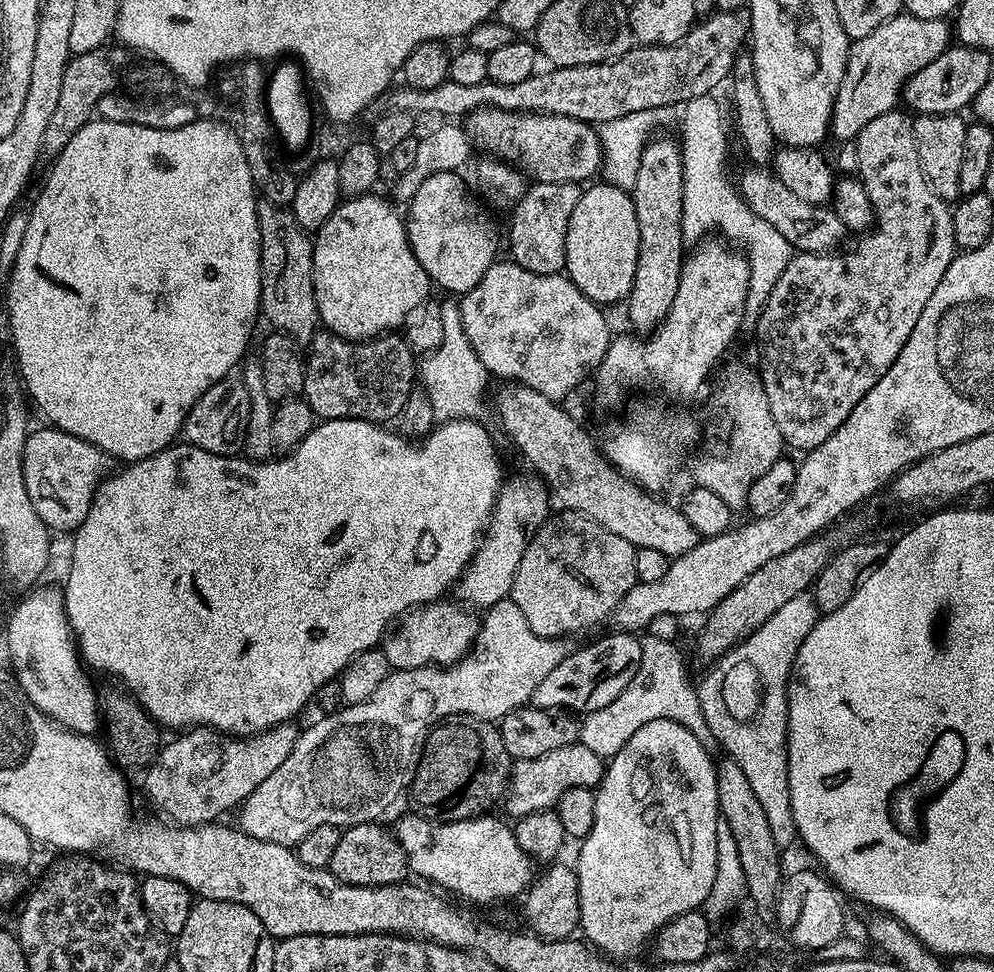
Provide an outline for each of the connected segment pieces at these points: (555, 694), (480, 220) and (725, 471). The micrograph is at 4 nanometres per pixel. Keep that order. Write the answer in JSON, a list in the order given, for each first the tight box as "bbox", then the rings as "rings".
[{"bbox":[531,630,640,714],"rings":[[[612,630],[609,636],[588,644],[585,648],[569,651],[568,656],[538,682],[531,703],[538,708],[567,710],[572,714],[587,714],[602,706],[610,706],[634,678],[640,665],[640,640],[633,633]]]},{"bbox":[406,172,498,294],"rings":[[[443,172],[426,178],[426,182],[422,182],[422,186],[418,186],[414,198],[407,205],[406,227],[408,241],[414,250],[414,258],[418,258],[422,270],[426,270],[429,281],[435,287],[437,284],[438,287],[445,288],[448,294],[463,294],[474,286],[478,286],[482,274],[486,274],[486,270],[498,256],[496,253],[496,228],[492,225],[491,218],[484,213],[485,205],[479,199],[476,200],[472,200],[460,174]]]},{"bbox":[691,364,786,510],"rings":[[[726,364],[715,373],[716,389],[708,404],[709,414],[716,419],[716,436],[705,438],[704,445],[692,464],[691,483],[698,488],[714,490],[714,494],[718,494],[726,506],[740,510],[747,505],[750,486],[754,486],[754,482],[762,478],[762,474],[766,474],[766,470],[770,470],[776,460],[781,459],[783,452],[780,451],[785,451],[786,445],[778,430],[778,422],[774,422],[774,414],[770,414],[770,402],[766,402],[766,390],[760,381],[759,371],[752,369],[751,372],[744,364]]]}]

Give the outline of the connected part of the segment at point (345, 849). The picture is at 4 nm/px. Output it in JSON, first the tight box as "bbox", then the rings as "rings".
{"bbox":[328,822,410,888],"rings":[[[373,822],[371,824],[355,824],[353,828],[343,829],[338,838],[338,847],[330,857],[328,871],[335,874],[342,884],[353,884],[354,886],[366,886],[367,888],[377,888],[387,884],[403,884],[409,879],[410,869],[406,850],[398,842],[398,838],[391,831],[383,828],[383,823]]]}

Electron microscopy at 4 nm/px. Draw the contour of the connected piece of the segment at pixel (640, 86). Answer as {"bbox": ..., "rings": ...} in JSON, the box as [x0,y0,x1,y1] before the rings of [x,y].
{"bbox":[391,8,750,126],"rings":[[[747,8],[738,10],[716,10],[703,17],[690,29],[680,41],[671,46],[634,46],[617,60],[608,60],[605,64],[590,66],[574,66],[573,68],[553,67],[552,72],[537,70],[526,82],[514,82],[514,86],[502,86],[485,82],[478,86],[458,86],[458,82],[447,80],[442,86],[434,86],[434,90],[418,90],[400,86],[391,93],[395,111],[429,112],[440,118],[461,118],[478,111],[480,108],[497,108],[500,111],[537,112],[546,115],[564,115],[566,118],[583,120],[587,124],[599,126],[606,122],[614,122],[614,118],[622,118],[626,114],[634,114],[638,110],[651,108],[671,109],[672,104],[683,105],[684,101],[699,96],[715,93],[720,83],[727,81],[732,74],[732,67],[737,56],[741,55],[743,46],[750,36],[750,13]]]}

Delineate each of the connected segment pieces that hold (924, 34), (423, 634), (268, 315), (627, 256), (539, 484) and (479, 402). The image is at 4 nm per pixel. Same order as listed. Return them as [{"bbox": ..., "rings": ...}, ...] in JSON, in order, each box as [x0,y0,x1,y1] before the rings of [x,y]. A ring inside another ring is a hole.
[{"bbox":[831,14,954,140],"rings":[[[907,14],[892,16],[866,38],[851,41],[842,86],[832,107],[831,139],[855,140],[857,134],[878,114],[893,111],[901,103],[905,84],[922,66],[934,62],[953,43],[954,32],[947,19],[914,18]]]},{"bbox":[382,602,480,672],"rings":[[[433,602],[405,612],[385,635],[382,651],[386,654],[389,669],[401,672],[429,666],[447,666],[458,663],[472,651],[472,645],[476,643],[476,636],[480,632],[477,613],[460,602],[444,603]]]},{"bbox":[256,199,321,342],"rings":[[[261,199],[256,205],[256,213],[260,231],[260,273],[262,274],[260,310],[263,319],[265,321],[268,319],[275,331],[285,332],[297,342],[311,341],[321,327],[318,302],[314,298],[313,237],[304,231],[298,218],[294,218],[291,207],[272,204],[269,200]]]},{"bbox":[564,182,639,306],"rings":[[[599,182],[593,188],[585,187],[578,198],[578,206],[574,206],[574,214],[570,214],[570,226],[566,230],[566,258],[564,267],[568,279],[586,294],[594,303],[601,306],[627,301],[634,282],[635,266],[638,265],[639,228],[634,202],[625,189],[615,188],[613,184]]]},{"bbox":[454,476,549,610],"rings":[[[524,476],[521,480],[509,479],[501,487],[500,493],[496,496],[496,505],[492,508],[492,517],[488,519],[488,527],[480,538],[480,545],[476,547],[476,553],[455,585],[454,592],[461,596],[457,597],[473,609],[487,610],[511,597],[512,583],[524,557],[524,547],[529,542],[526,532],[524,536],[524,527],[531,516],[544,518],[549,515],[549,489],[543,479],[532,476]]]},{"bbox":[419,298,490,421],"rings":[[[448,298],[444,308],[439,309],[439,314],[442,318],[442,346],[427,353],[419,361],[419,383],[422,385],[422,391],[430,398],[430,406],[434,406],[437,421],[476,420],[484,408],[484,391],[488,388],[490,374],[486,366],[482,366],[478,354],[474,354],[470,338],[466,338],[466,330],[462,330],[462,318],[457,301]]]}]

